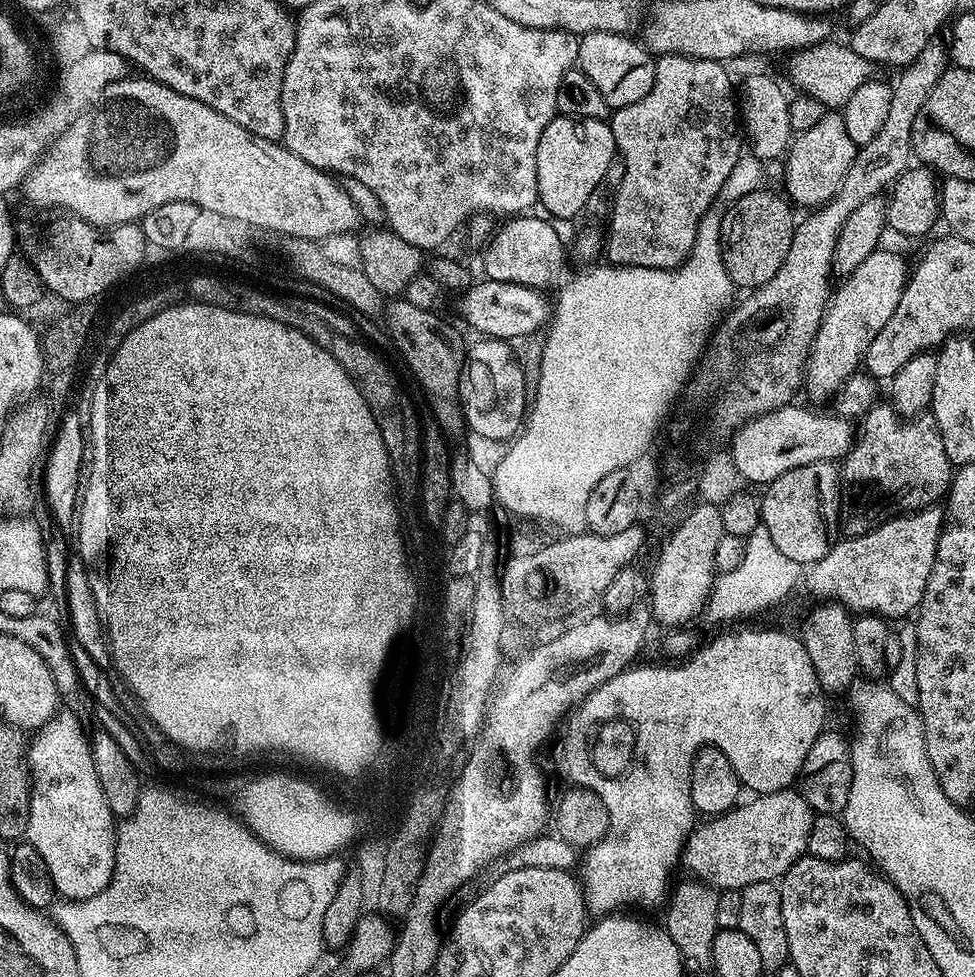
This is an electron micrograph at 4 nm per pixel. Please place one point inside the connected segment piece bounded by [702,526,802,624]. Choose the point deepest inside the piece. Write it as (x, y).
(765, 577)

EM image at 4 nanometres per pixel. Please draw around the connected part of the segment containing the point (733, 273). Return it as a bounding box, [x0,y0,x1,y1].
[720,190,798,289]

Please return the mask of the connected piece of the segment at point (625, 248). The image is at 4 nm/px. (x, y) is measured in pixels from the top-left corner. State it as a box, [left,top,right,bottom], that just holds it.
[606,54,742,268]

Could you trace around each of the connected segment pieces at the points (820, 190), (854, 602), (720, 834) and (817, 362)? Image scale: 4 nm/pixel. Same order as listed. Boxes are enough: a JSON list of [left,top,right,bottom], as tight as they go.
[[784,110,858,210],[806,506,945,618],[682,788,814,892],[806,250,910,400]]

